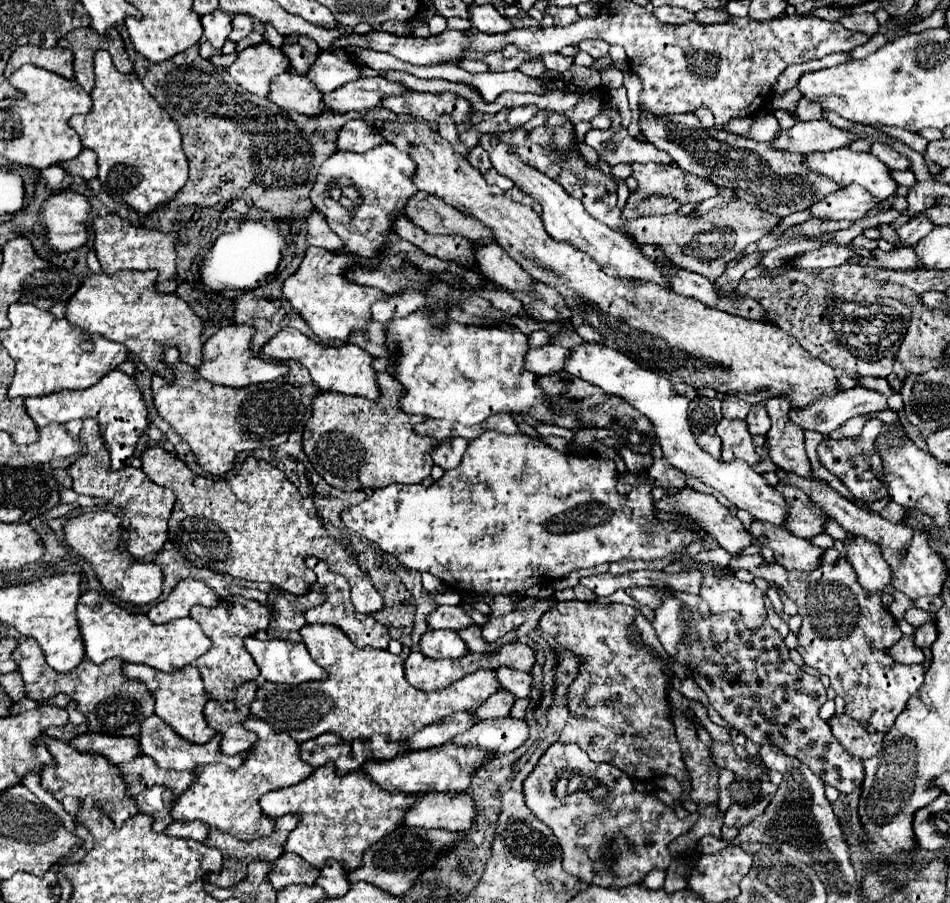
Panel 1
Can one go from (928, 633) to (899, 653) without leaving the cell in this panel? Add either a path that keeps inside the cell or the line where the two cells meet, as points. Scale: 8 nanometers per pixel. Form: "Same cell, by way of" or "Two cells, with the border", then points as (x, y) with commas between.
Two cells, with the border (914, 635), (915, 644), (919, 648), (924, 649)

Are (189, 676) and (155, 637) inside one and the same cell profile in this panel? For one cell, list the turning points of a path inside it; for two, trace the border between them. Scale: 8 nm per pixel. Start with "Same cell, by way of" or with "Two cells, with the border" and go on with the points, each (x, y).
Two cells, with the border (126, 663), (147, 664), (147, 666), (156, 668), (157, 670), (162, 670), (163, 672), (170, 673), (180, 670), (185, 666), (194, 664)

